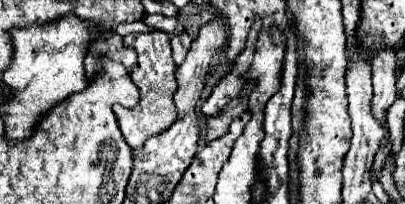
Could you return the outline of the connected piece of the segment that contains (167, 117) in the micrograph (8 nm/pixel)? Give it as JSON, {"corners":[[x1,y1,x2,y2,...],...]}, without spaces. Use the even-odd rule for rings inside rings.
{"corners":[[151,30,147,34,135,34,123,40,125,46,133,46,137,52,137,64,131,68,129,76,139,88,139,104,135,108,121,108,113,106,113,112,117,116,117,124,125,136,125,142,131,148,141,148,147,138,157,136,159,132,167,130,175,120,175,104,173,104,173,94,177,90,177,80,175,80,175,62,171,58,171,40,169,34]]}

